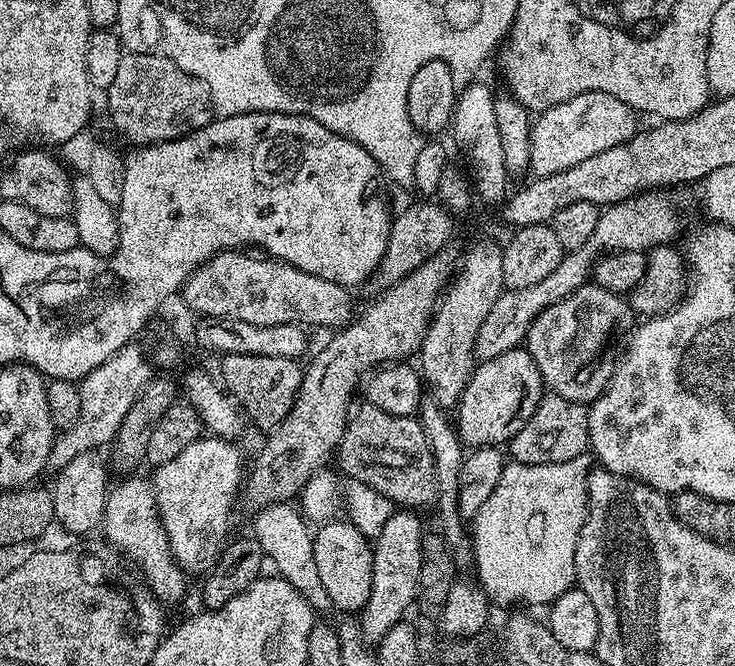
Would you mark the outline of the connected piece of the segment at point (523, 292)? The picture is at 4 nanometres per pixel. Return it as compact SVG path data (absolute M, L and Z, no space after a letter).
M644 190L629 200L607 205L594 226L594 234L590 234L590 238L586 238L578 247L565 251L562 262L558 262L558 266L554 266L554 270L546 274L542 282L501 292L498 302L490 306L490 314L486 314L482 330L478 330L477 361L498 358L498 354L506 354L506 350L521 347L528 339L534 318L538 318L542 310L554 306L554 302L562 302L562 298L589 283L593 267L601 256L622 250L647 253L649 248L659 244L672 244L680 232L680 216L671 198L664 195L668 194L660 190Z

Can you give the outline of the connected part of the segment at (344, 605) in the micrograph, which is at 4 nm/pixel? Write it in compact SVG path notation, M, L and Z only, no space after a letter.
M347 518L329 520L315 529L312 537L314 546L314 563L318 565L318 574L330 596L333 609L342 610L344 614L356 614L366 606L372 589L372 544Z

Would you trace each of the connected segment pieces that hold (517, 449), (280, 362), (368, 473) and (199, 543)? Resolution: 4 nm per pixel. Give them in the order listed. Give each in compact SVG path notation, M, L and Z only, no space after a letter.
M546 394L540 400L539 406L530 414L530 422L514 434L514 438L506 445L507 451L512 451L511 459L517 464L557 464L558 462L570 462L574 458L585 455L589 451L588 442L588 408L583 404L567 400L555 394Z
M258 354L221 355L219 379L229 396L233 397L248 416L263 430L271 430L279 426L292 409L298 390L302 386L304 368L299 359L278 358L277 356L259 356Z
M367 402L361 404L361 408L359 405L351 413L348 427L344 429L344 437L334 453L335 463L340 463L339 471L349 480L366 482L366 486L378 490L380 494L386 494L386 498L390 498L393 505L401 509L431 509L436 503L434 454L430 454L430 442L426 440L426 430L422 430L419 419L416 416L386 414L386 410L378 410L378 406Z
M211 434L201 435L176 458L159 465L153 471L156 473L150 476L170 550L185 573L207 573L216 565L220 550L226 543L232 503L238 500L242 488L240 452L236 446L231 440L222 440Z

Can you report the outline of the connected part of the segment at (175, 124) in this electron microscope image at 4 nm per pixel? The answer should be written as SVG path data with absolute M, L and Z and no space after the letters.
M125 51L118 65L118 74L114 82L110 82L106 96L113 126L132 146L180 140L199 128L205 128L214 118L206 82L186 74L186 70L164 56Z

